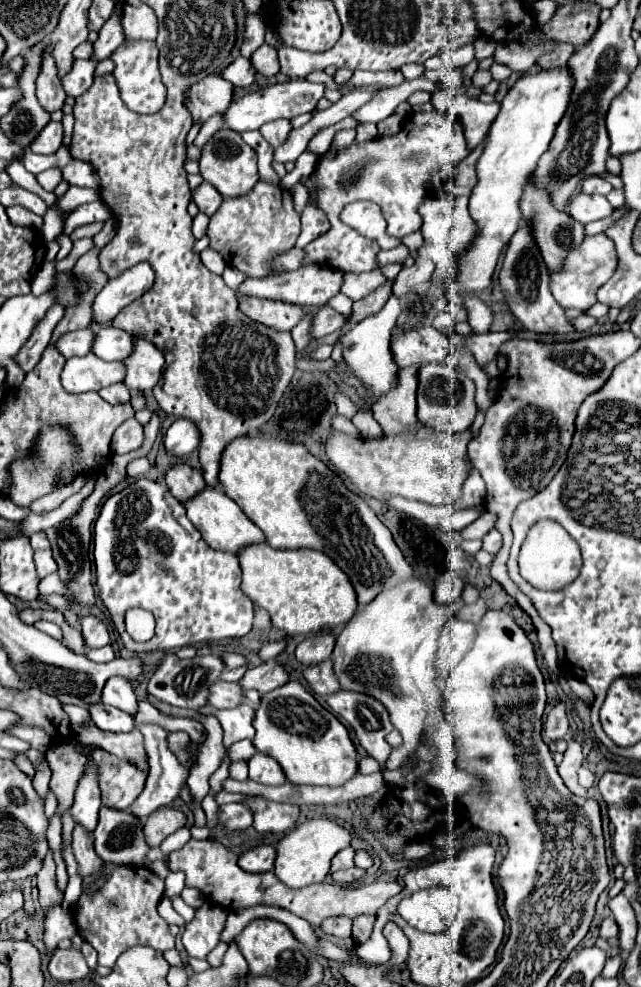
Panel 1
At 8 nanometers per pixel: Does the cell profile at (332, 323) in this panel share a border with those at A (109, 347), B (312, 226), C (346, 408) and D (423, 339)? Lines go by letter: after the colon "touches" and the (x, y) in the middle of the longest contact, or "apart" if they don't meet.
A: apart
B: apart
C: apart
D: apart

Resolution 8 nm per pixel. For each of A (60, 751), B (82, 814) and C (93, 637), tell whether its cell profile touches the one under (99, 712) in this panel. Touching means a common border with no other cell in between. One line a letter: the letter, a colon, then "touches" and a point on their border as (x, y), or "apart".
A: apart
B: apart
C: apart

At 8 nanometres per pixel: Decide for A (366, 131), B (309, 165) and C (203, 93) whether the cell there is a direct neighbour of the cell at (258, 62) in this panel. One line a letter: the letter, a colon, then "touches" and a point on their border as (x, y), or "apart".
A: apart
B: apart
C: apart

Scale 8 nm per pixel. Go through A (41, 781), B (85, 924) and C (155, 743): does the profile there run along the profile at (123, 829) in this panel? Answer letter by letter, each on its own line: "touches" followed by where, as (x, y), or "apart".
A: apart
B: touches (132, 866)
C: touches (135, 816)

